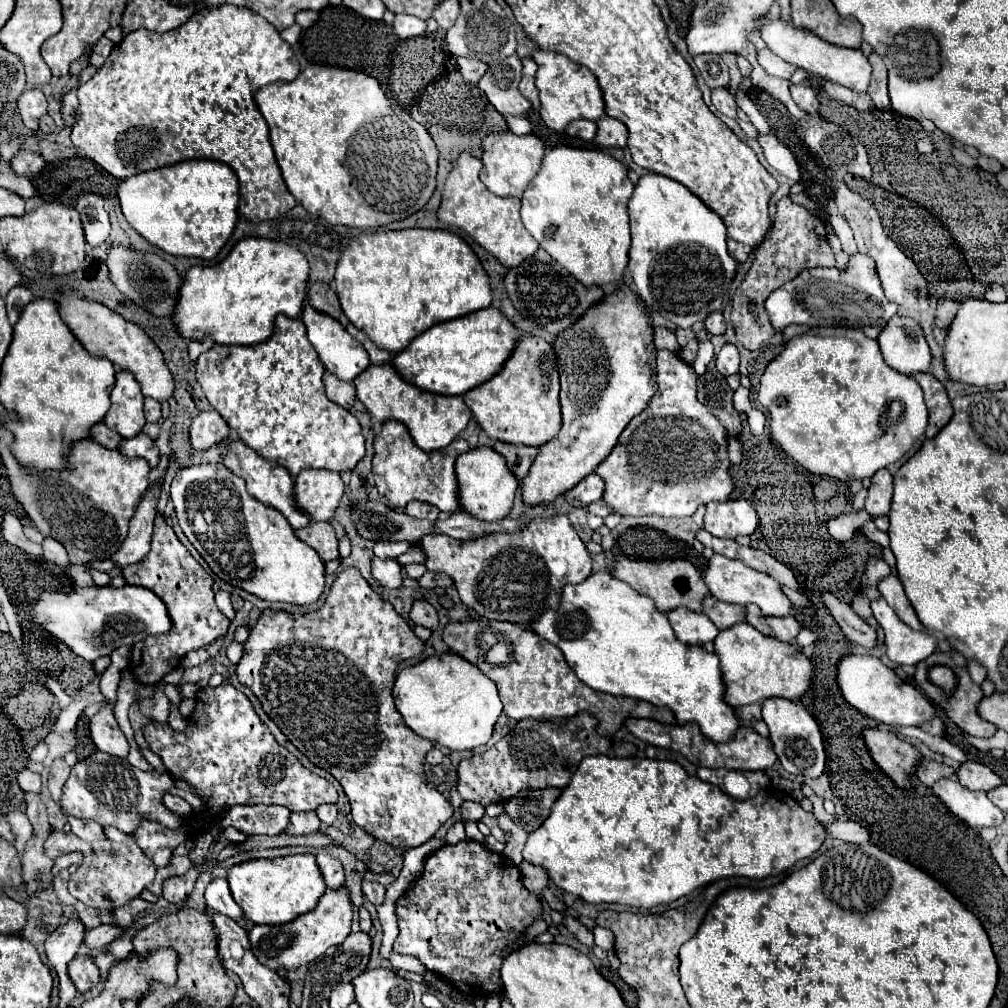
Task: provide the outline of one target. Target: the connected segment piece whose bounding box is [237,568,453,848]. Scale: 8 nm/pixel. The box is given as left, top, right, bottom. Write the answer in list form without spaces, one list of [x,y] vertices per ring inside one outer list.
[[[347,568],[333,582],[331,592],[329,592],[329,596],[327,596],[327,600],[325,600],[325,604],[323,604],[321,610],[309,612],[309,614],[287,614],[287,612],[273,612],[273,610],[261,612],[257,624],[249,630],[249,638],[243,644],[243,658],[237,664],[237,680],[243,686],[247,686],[259,698],[265,714],[279,726],[279,730],[289,738],[289,742],[293,742],[295,748],[301,754],[305,754],[315,766],[327,770],[343,786],[343,790],[345,790],[345,794],[349,798],[349,804],[351,804],[353,822],[359,828],[363,828],[367,834],[375,836],[381,842],[387,842],[393,848],[415,848],[415,846],[425,844],[453,816],[451,804],[443,798],[441,792],[429,788],[429,784],[427,784],[427,780],[423,776],[423,760],[425,760],[425,754],[433,748],[433,744],[429,740],[423,740],[421,736],[417,736],[415,732],[411,732],[405,726],[403,718],[399,718],[399,712],[395,710],[393,696],[391,696],[397,666],[401,662],[413,658],[413,656],[419,656],[423,652],[423,648],[425,648],[425,642],[419,640],[413,634],[411,626],[395,612],[395,608],[391,606],[391,602],[379,598],[379,594],[373,592],[373,588],[367,584],[367,580],[359,574],[357,568]]]

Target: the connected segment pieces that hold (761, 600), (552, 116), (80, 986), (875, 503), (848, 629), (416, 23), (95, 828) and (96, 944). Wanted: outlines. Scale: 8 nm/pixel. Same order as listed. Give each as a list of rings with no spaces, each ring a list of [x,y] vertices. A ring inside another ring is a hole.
[[[715,554],[709,560],[709,568],[705,572],[705,584],[709,586],[711,594],[717,600],[723,600],[723,602],[729,602],[729,604],[741,604],[741,606],[757,604],[765,616],[787,616],[791,612],[791,602],[781,592],[779,582],[775,578],[759,572],[759,570],[745,566],[741,560],[731,560],[727,556]]]
[[[535,48],[531,58],[539,66],[537,76],[535,76],[535,84],[537,84],[539,98],[541,98],[539,114],[551,130],[563,132],[565,126],[573,120],[587,118],[587,120],[595,122],[605,114],[605,102],[603,102],[601,88],[597,84],[595,74],[589,68],[585,68],[581,64],[575,64],[573,60],[569,60],[567,56],[563,56],[559,52],[541,50],[541,48]]]
[[[77,956],[69,964],[69,978],[73,980],[77,992],[87,992],[99,982],[99,968],[95,966],[93,958],[89,956]]]
[[[879,470],[871,478],[869,494],[865,500],[865,512],[871,516],[885,516],[889,514],[893,498],[893,476],[889,470]]]
[[[823,594],[821,598],[823,598],[823,604],[829,606],[829,612],[837,620],[837,624],[841,626],[843,634],[851,642],[855,642],[855,644],[859,644],[863,648],[877,646],[877,632],[875,632],[875,628],[871,628],[863,618],[859,618],[847,602],[841,602],[833,594]]]
[[[397,14],[395,22],[393,22],[393,28],[395,28],[395,34],[401,40],[425,34],[425,22],[419,20],[417,16],[411,16],[411,14]]]
[[[71,816],[67,820],[69,820],[73,832],[85,842],[95,842],[95,840],[103,840],[105,838],[103,828],[97,822],[93,822],[93,820],[79,820],[79,818],[71,818]]]
[[[103,924],[103,926],[97,926],[93,930],[87,930],[85,932],[85,938],[83,938],[83,944],[89,946],[89,948],[103,948],[105,944],[109,944],[115,936],[119,936],[123,930],[117,928],[117,926],[111,926],[111,924]]]

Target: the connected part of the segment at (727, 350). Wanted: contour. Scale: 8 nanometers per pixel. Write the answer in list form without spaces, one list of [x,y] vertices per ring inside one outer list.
[[[725,344],[715,358],[715,364],[723,376],[737,374],[739,372],[739,350],[733,344]]]

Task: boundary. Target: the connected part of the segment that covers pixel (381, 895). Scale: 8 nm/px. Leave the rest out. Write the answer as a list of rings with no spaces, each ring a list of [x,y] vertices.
[[[363,881],[362,890],[366,898],[375,906],[382,904],[385,898],[385,887],[379,883]]]

